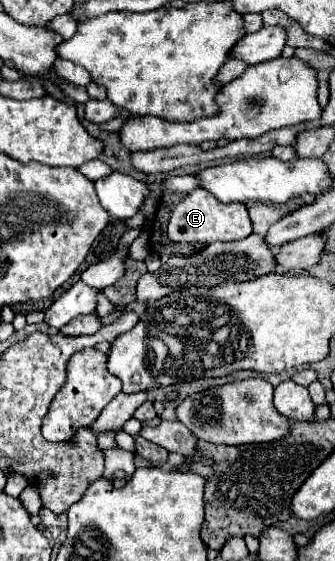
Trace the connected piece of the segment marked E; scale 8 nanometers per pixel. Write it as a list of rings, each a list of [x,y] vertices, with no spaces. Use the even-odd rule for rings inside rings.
[[[196,188],[172,210],[166,232],[172,242],[200,242],[200,244],[212,244],[218,240],[232,242],[232,240],[242,240],[250,236],[252,222],[244,204],[240,202],[222,204],[222,202],[216,202],[216,198],[212,198],[210,194],[204,194],[204,190]]]

